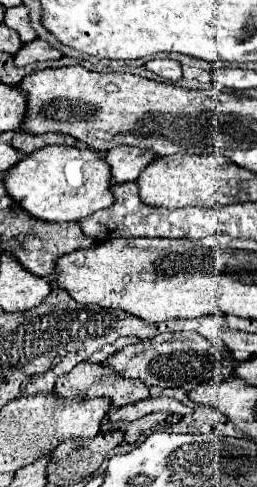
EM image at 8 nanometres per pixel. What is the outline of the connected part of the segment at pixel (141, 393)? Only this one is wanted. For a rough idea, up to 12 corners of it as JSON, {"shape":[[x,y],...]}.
{"shape":[[79,363],[55,383],[63,399],[111,397],[127,405],[151,395],[101,363]]}

